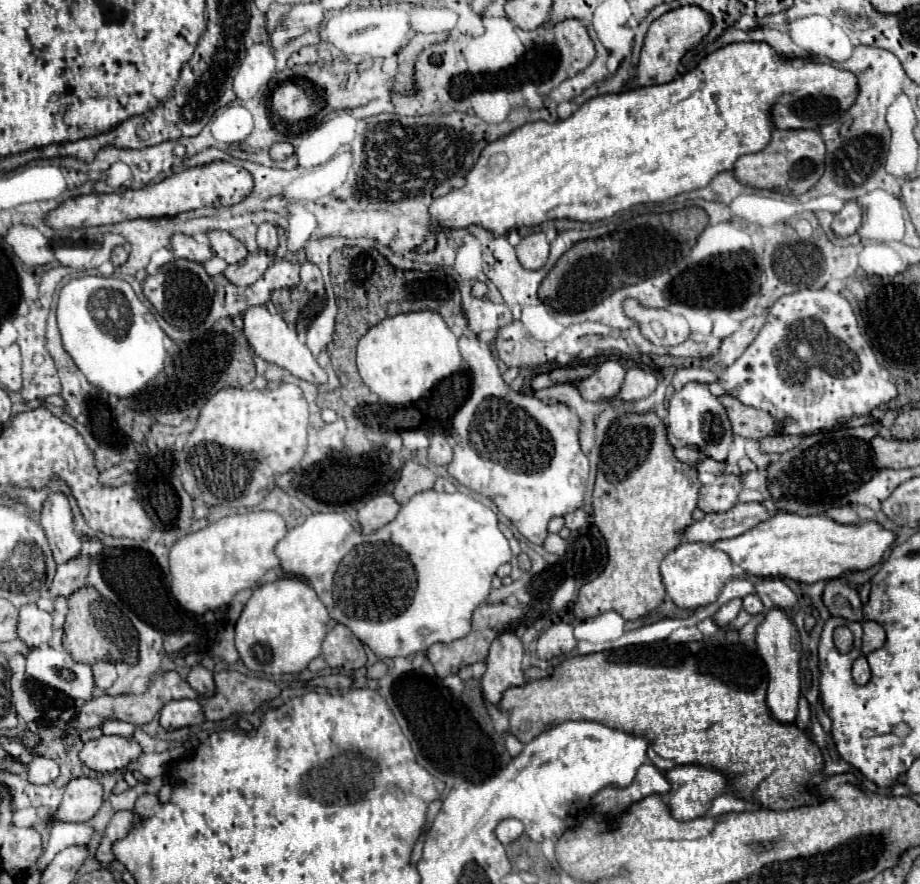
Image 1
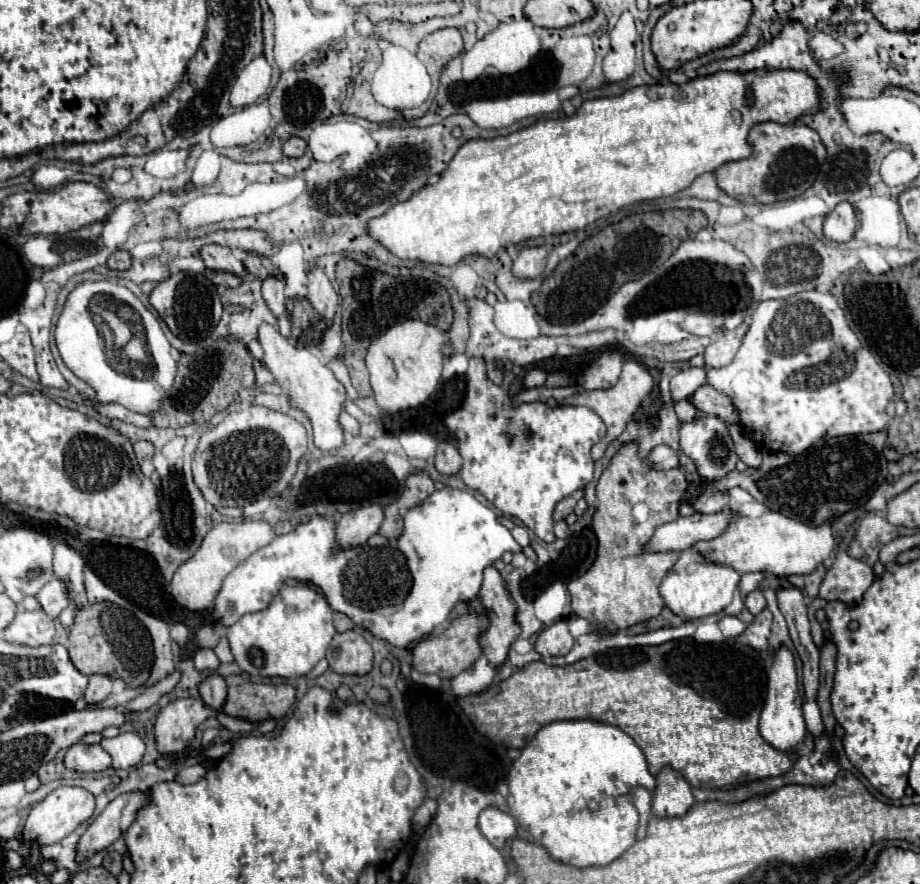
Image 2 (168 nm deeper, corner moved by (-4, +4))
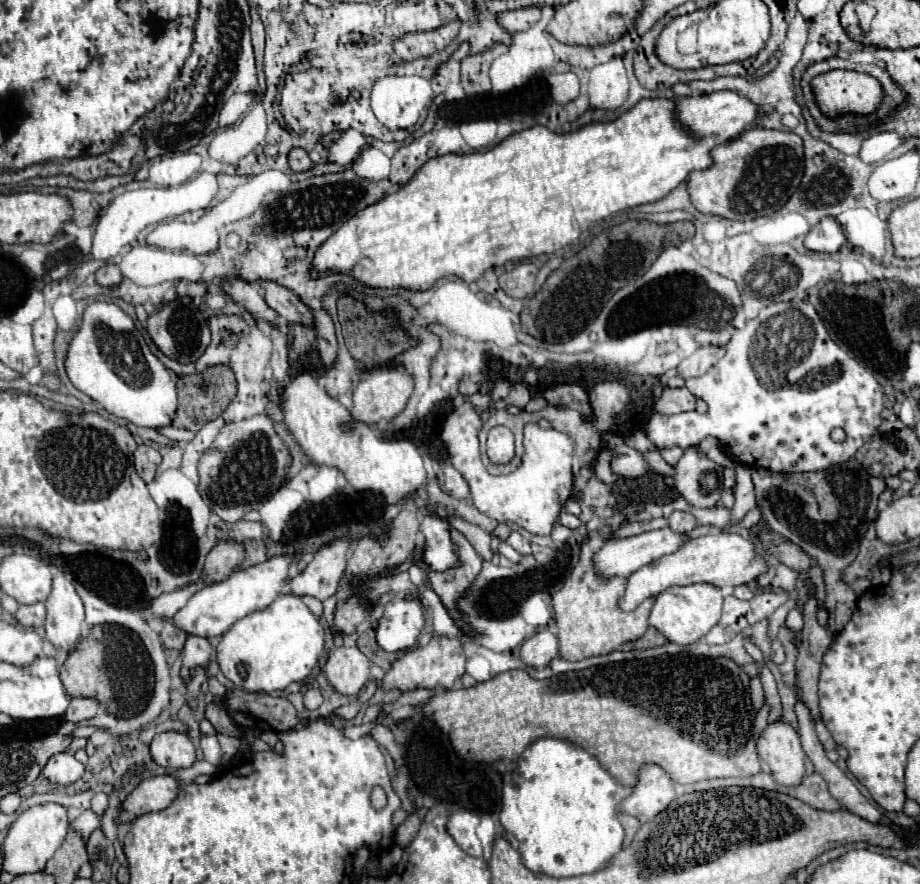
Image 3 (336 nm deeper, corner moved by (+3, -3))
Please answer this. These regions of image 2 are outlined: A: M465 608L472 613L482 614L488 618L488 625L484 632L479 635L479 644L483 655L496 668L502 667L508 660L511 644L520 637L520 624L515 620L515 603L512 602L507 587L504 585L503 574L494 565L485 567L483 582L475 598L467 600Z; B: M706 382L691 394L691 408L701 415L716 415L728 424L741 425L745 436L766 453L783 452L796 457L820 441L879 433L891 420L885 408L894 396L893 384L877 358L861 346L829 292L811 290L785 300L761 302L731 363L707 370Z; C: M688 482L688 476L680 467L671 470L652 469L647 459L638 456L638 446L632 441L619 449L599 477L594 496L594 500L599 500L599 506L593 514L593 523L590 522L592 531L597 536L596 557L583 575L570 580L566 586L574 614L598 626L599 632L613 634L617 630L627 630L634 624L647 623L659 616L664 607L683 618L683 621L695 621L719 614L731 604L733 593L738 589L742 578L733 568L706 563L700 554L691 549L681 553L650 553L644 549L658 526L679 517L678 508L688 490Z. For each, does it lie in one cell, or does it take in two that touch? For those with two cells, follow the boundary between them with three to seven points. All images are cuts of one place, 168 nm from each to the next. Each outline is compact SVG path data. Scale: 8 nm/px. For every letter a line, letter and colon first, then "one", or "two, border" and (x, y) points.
A: one
B: two, border (706, 384), (712, 385), (730, 401), (738, 415), (739, 424)
C: two, border (680, 553), (659, 584), (660, 598), (664, 606)

